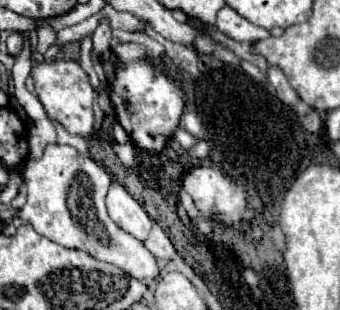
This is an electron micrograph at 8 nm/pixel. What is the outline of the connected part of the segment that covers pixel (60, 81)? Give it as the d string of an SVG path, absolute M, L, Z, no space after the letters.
M45 59L37 63L31 71L37 97L41 105L45 107L47 115L65 127L69 135L81 135L89 137L93 133L93 101L95 91L89 85L87 73L77 61L65 61L65 59Z

